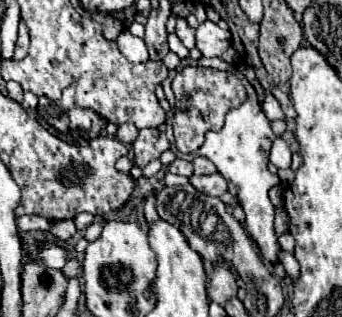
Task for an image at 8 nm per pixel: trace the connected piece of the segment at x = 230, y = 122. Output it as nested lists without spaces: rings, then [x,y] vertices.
[[[222,60],[222,70],[232,72],[244,84],[248,98],[238,108],[232,108],[226,114],[222,130],[206,132],[206,136],[204,136],[206,140],[196,154],[206,156],[208,160],[212,160],[216,164],[218,172],[228,182],[228,192],[232,196],[236,196],[238,204],[246,212],[246,222],[244,222],[246,232],[258,244],[264,260],[276,264],[278,254],[280,254],[280,244],[278,244],[278,236],[274,232],[274,206],[268,198],[268,190],[272,186],[280,184],[280,178],[268,170],[268,154],[270,154],[270,146],[276,136],[270,128],[270,120],[264,116],[264,112],[258,106],[258,96],[256,96],[254,86],[244,78],[244,74],[236,66],[226,64],[224,60]]]

